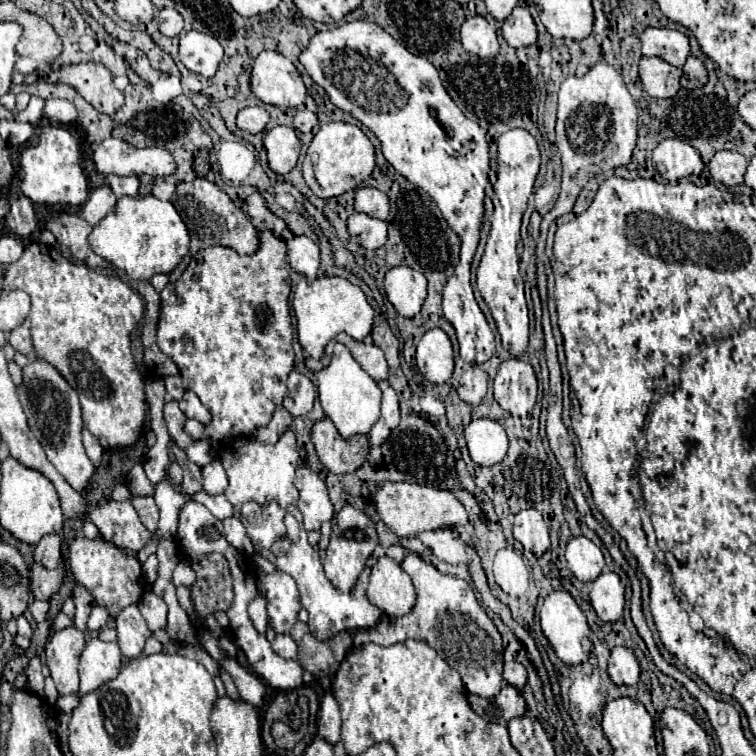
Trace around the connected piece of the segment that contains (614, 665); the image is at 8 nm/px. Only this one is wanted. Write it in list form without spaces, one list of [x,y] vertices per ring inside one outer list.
[[[616,646],[612,650],[610,662],[608,662],[608,674],[614,684],[634,686],[640,678],[640,664],[638,664],[634,652],[626,646]]]

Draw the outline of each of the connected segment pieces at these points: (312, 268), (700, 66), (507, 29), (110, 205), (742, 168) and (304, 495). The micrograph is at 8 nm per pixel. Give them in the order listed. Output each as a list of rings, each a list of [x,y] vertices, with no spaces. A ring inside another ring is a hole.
[[[294,236],[286,240],[288,244],[288,258],[292,270],[304,274],[308,280],[316,278],[320,266],[320,248],[308,236]]]
[[[688,56],[682,70],[684,70],[684,74],[680,78],[680,84],[684,88],[702,88],[708,82],[708,70],[706,70],[704,62],[698,60],[696,56]]]
[[[516,6],[502,24],[502,36],[512,48],[534,44],[536,42],[536,24],[534,24],[530,12],[522,6]]]
[[[98,186],[96,190],[90,192],[90,198],[82,206],[82,218],[90,224],[96,226],[102,218],[114,212],[116,208],[116,196],[110,186]]]
[[[730,150],[716,152],[716,156],[708,164],[710,176],[712,176],[712,180],[722,182],[724,186],[742,184],[744,182],[748,161],[747,158],[744,158],[738,152],[730,152]]]
[[[300,462],[296,470],[296,486],[300,490],[298,508],[304,516],[304,528],[306,530],[320,530],[322,522],[332,520],[334,506],[328,498],[328,488],[320,480],[320,476],[310,470],[306,462]]]

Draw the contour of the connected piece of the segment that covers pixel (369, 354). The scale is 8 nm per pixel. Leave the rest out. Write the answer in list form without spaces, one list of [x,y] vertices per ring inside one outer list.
[[[340,332],[336,336],[338,342],[346,344],[354,356],[354,360],[376,380],[382,382],[388,378],[388,362],[384,358],[384,352],[370,340],[354,340],[352,336],[348,336],[346,332]]]

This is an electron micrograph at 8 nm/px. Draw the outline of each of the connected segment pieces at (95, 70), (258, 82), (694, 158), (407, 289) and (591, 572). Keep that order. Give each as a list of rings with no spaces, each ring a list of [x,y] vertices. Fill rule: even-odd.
[[[80,62],[62,66],[58,72],[58,80],[64,84],[72,84],[98,112],[114,114],[124,106],[124,92],[120,92],[114,82],[110,70],[100,62]]]
[[[274,50],[258,54],[252,66],[250,84],[254,96],[280,108],[298,108],[306,100],[306,86],[300,72],[292,60]]]
[[[672,138],[662,140],[654,150],[654,166],[666,182],[676,182],[680,178],[688,178],[692,174],[702,172],[704,162],[700,154],[686,144],[684,140]]]
[[[394,266],[386,272],[384,290],[400,316],[412,318],[426,298],[426,276],[410,266]]]
[[[586,536],[570,538],[566,546],[566,562],[568,562],[570,572],[582,582],[596,580],[596,576],[600,576],[606,564],[602,550]]]

